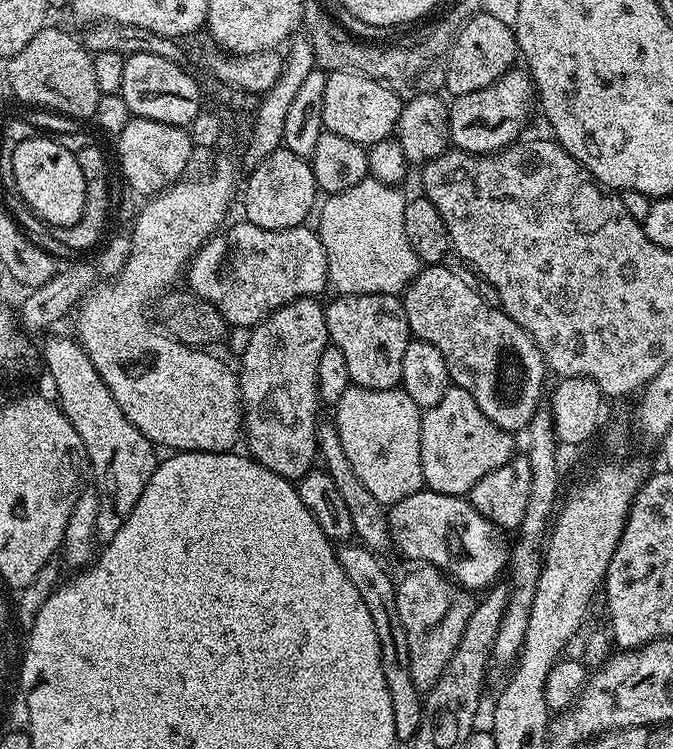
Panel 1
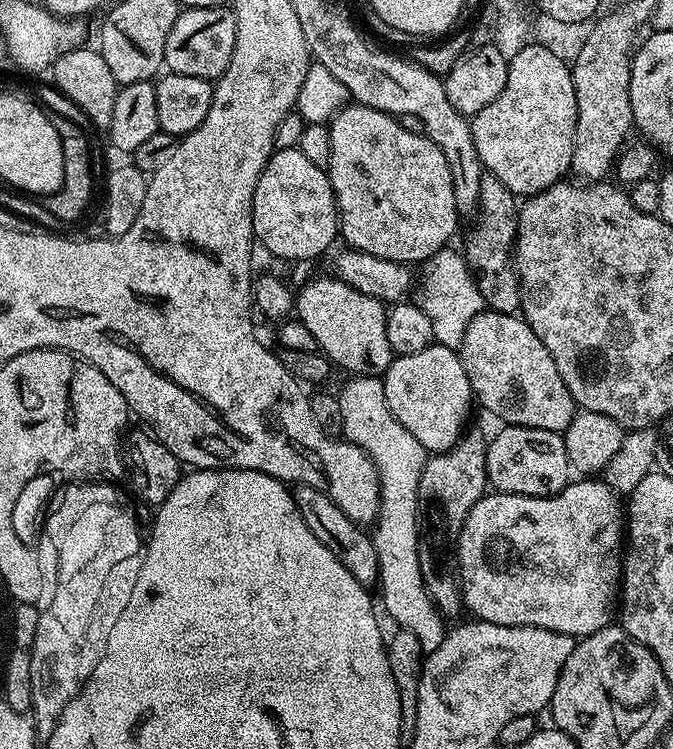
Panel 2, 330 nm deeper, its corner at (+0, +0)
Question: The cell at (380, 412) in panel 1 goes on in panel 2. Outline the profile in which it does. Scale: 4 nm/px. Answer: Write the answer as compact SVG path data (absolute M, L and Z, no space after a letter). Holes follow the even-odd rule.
M353 375L349 380L352 381L338 392L344 427L342 436L351 444L357 444L372 459L380 475L380 512L374 521L376 532L371 533L378 554L380 571L378 589L380 588L381 601L379 600L379 603L382 608L384 603L384 608L388 611L389 618L396 623L397 629L414 634L414 638L418 638L425 653L433 652L438 650L438 646L442 646L446 620L430 598L422 582L422 570L418 566L418 482L422 478L422 470L430 453L422 446L422 442L418 442L418 438L414 438L414 434L410 434L410 430L406 430L406 426L402 426L402 422L398 422L398 418L394 418L390 406L386 406L384 382L380 376Z

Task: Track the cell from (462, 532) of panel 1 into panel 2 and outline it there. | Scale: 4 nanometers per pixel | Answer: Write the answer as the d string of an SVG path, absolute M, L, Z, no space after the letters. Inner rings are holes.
M580 478L580 481L569 482L558 494L553 496L523 496L493 491L486 494L466 514L466 522L460 531L456 543L456 567L460 578L460 593L464 595L464 608L472 611L477 620L494 622L498 626L534 626L555 632L565 632L577 638L589 636L609 627L614 620L614 605L622 588L622 549L626 544L626 512L622 507L621 497L610 485L596 478Z

